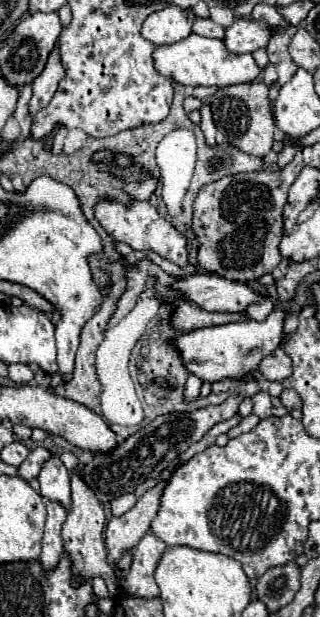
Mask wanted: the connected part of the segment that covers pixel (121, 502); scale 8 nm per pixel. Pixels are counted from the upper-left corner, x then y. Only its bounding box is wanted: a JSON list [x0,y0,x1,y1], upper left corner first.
[111,494,137,516]

